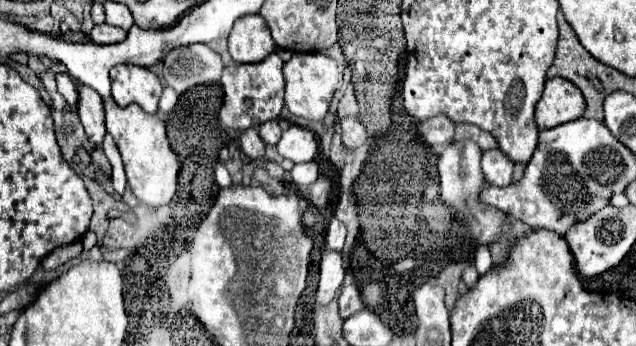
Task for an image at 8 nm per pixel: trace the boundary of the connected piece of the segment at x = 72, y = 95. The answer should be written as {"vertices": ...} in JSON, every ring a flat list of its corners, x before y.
{"vertices":[[56,74,56,82,58,82,58,90,66,98,66,102,70,106,76,106,76,102,78,102,78,88,76,88,74,80,68,74]]}

